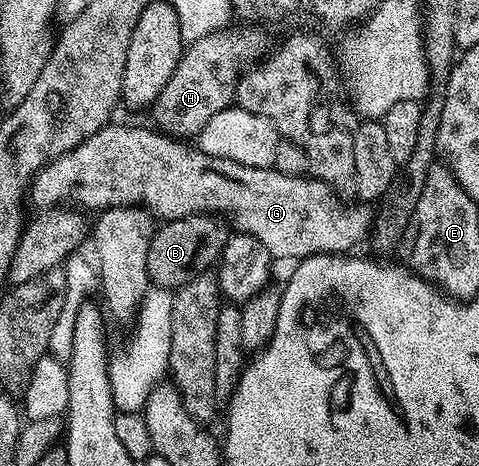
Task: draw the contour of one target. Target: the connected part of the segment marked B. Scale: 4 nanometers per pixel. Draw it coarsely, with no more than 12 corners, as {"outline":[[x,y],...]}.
{"outline":[[209,213],[167,221],[149,281],[175,290],[219,261],[227,225]]}

